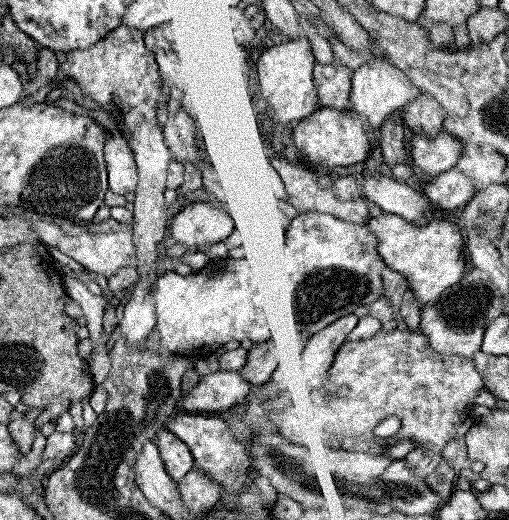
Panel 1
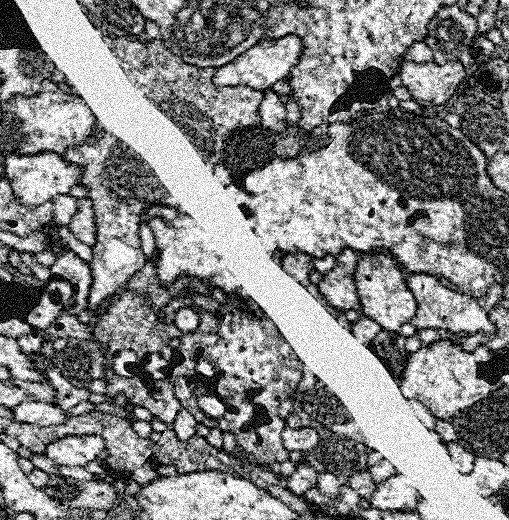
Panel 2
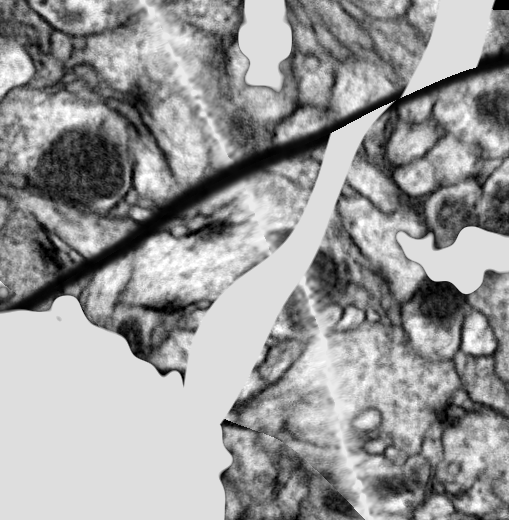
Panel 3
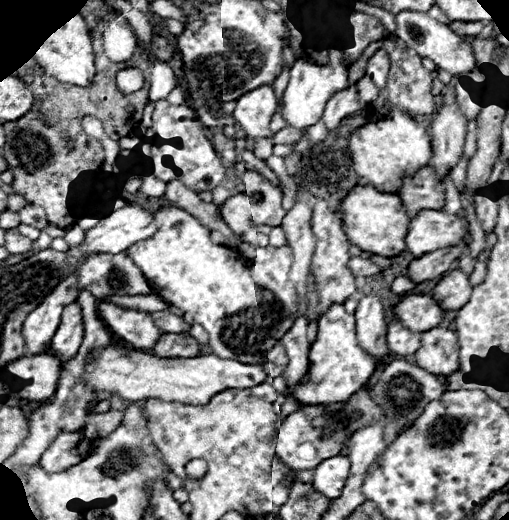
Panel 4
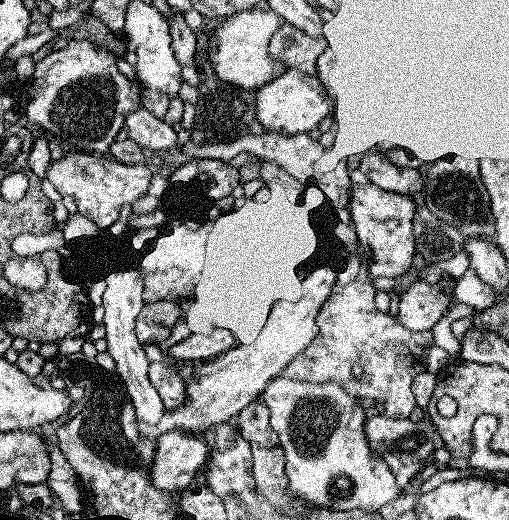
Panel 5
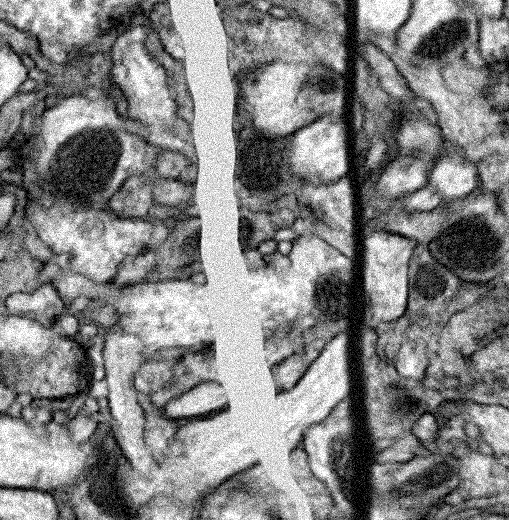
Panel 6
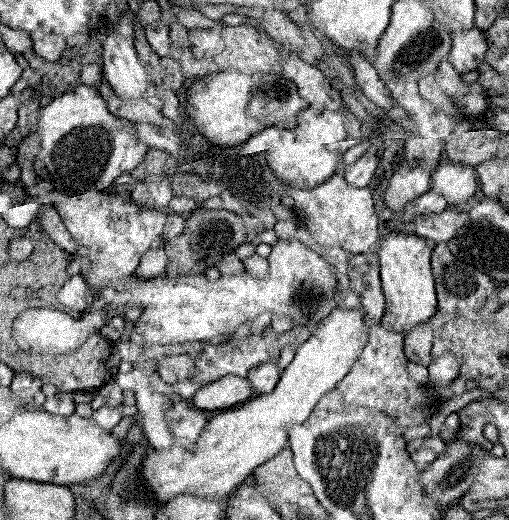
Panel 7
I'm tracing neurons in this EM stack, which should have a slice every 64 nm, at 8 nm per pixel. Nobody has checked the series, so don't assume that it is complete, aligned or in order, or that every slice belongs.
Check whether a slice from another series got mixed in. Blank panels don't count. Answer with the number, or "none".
2

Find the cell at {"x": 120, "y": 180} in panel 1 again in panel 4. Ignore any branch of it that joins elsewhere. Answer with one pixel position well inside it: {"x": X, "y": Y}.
{"x": 254, "y": 112}

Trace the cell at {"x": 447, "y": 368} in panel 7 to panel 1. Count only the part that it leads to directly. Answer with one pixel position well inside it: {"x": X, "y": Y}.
{"x": 457, "y": 322}

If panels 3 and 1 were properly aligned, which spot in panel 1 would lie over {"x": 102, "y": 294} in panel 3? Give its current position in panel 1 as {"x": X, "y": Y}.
{"x": 128, "y": 341}

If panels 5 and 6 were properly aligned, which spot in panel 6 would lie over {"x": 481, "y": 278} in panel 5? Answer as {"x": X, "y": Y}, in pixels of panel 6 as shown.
{"x": 468, "y": 322}

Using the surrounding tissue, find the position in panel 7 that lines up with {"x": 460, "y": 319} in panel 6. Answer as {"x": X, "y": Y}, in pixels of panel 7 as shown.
{"x": 498, "y": 316}

